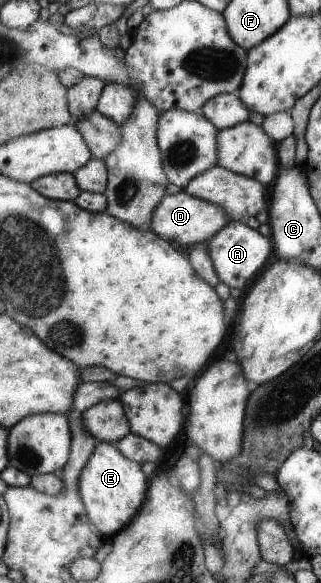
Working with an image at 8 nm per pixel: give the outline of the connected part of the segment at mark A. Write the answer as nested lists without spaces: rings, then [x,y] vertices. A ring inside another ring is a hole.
[[[229,221],[218,233],[211,236],[206,243],[208,256],[214,263],[219,281],[230,288],[238,288],[241,291],[256,276],[258,268],[262,268],[262,264],[266,262],[266,258],[270,254],[270,248],[272,248],[270,240],[260,236],[256,229],[248,227],[244,221]]]

